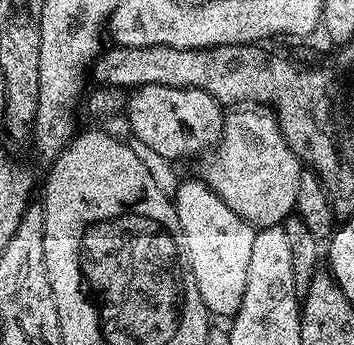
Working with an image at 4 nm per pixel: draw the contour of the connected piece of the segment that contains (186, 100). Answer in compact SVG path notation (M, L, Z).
M150 84L134 89L126 97L125 108L127 104L127 124L131 127L131 136L136 140L145 142L149 150L157 150L166 160L180 162L186 156L195 156L198 152L214 149L218 145L221 137L224 135L225 108L218 104L212 96L200 88L174 88L164 84Z

